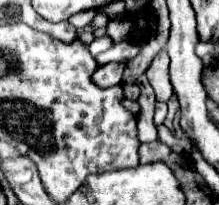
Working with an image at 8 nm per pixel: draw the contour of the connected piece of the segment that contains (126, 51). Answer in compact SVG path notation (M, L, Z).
M124 41L124 43L114 43L108 51L96 55L96 63L98 65L106 65L106 63L112 63L112 61L118 61L118 63L126 63L130 61L132 57L136 57L140 51L140 45L138 43L132 43L132 41Z

